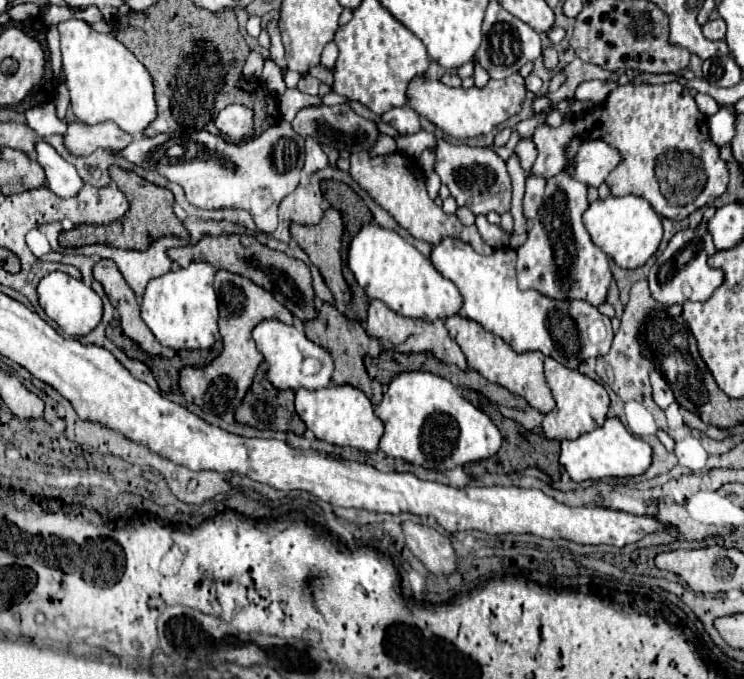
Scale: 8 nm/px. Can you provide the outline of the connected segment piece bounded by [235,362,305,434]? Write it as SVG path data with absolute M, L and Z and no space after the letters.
M265 362L257 368L249 392L235 410L235 418L241 424L249 424L259 430L271 428L295 434L305 432L305 422L297 416L293 408L293 390L277 390L267 378Z

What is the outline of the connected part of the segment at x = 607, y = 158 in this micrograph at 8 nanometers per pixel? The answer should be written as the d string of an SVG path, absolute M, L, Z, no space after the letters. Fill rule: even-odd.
M585 140L575 158L575 178L587 186L599 186L609 176L613 168L623 160L617 148L609 146L603 140Z

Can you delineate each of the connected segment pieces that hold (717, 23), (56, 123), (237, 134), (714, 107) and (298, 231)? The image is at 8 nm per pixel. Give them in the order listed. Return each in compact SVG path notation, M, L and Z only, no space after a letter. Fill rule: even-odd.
M721 18L709 20L709 22L703 26L703 34L705 34L709 40L723 40L723 38L725 38L725 22L723 22Z
M47 102L45 106L33 106L25 112L27 124L39 134L39 136L51 136L61 130L61 122L55 114L55 104Z
M231 104L219 112L215 124L229 140L243 140L253 134L253 112L245 106Z
M697 94L695 96L695 102L697 102L697 106L701 108L701 112L705 116L713 116L719 110L719 104L709 94Z
M327 208L323 212L321 222L313 224L313 226L303 226L303 224L297 224L297 222L291 222L291 236L293 236L293 240L307 252L309 260L319 268L325 284L333 292L333 298L335 298L337 306L345 306L349 302L349 298L351 298L349 296L349 288L347 288L347 284L343 280L343 274L341 274L341 254L339 254L339 250L341 250L341 234L343 234L341 214L335 208Z

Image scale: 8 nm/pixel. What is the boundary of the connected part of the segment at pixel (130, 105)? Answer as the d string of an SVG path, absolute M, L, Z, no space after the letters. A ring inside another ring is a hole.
M65 20L59 26L61 34L61 52L63 52L63 72L65 84L71 94L71 108L73 114L85 124L99 124L105 120L113 120L121 130L139 136L157 116L155 98L153 98L153 84L147 68L115 38L109 34L95 32L85 20Z

